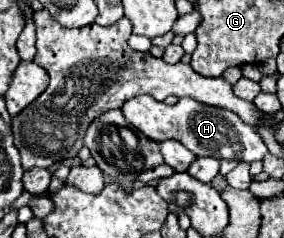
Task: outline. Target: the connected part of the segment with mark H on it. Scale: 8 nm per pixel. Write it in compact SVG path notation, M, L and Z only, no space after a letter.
M138 95L122 105L122 115L132 127L136 127L140 133L150 137L152 141L160 143L166 139L176 139L184 147L188 147L194 155L218 159L222 175L232 171L242 161L244 163L260 161L268 153L262 137L258 137L254 129L248 129L248 125L242 125L242 121L234 117L234 113L226 113L226 109L214 109L198 101L178 99L178 103L170 107L166 103L158 103L150 95Z

